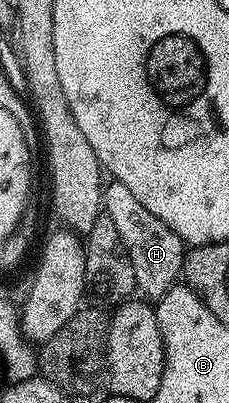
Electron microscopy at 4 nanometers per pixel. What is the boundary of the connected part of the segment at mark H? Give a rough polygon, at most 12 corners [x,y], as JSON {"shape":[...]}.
{"shape":[[109,180],[106,215],[122,235],[137,290],[159,299],[181,280],[186,242]]}

